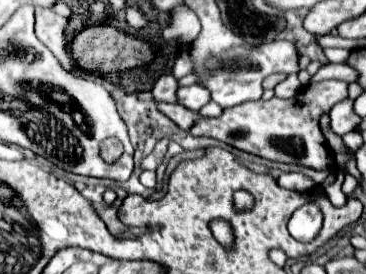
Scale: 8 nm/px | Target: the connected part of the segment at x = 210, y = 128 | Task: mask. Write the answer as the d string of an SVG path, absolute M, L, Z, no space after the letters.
M321 81L307 85L299 95L291 99L269 99L269 101L247 101L229 109L223 109L223 115L217 119L201 117L189 129L191 135L203 135L219 139L227 145L233 145L241 151L265 157L269 161L297 163L315 169L333 169L333 155L329 153L327 141L319 129L321 113L329 111L337 101L347 97L345 81Z

